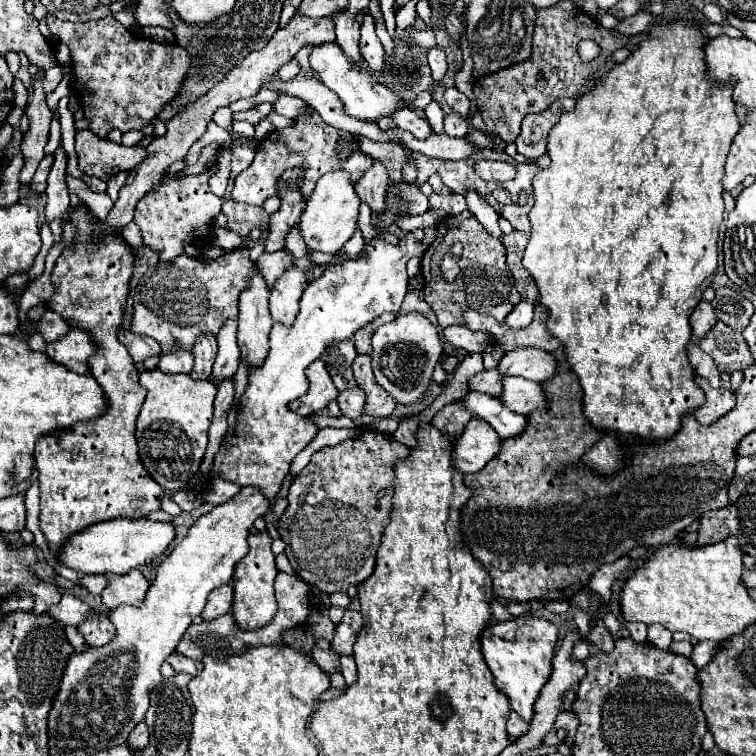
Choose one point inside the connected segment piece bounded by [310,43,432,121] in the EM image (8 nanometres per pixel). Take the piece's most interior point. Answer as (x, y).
(364, 97)

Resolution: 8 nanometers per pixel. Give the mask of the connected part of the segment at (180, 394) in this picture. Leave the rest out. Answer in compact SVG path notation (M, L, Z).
M160 369L142 371L140 385L148 391L136 425L140 459L162 489L186 489L188 481L198 473L208 447L208 427L212 423L218 389L214 381L196 381L190 375L168 375Z

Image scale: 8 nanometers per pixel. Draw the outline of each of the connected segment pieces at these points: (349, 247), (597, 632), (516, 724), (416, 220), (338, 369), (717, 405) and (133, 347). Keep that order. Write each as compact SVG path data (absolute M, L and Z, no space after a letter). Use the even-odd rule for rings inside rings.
M356 229L356 231L354 231L354 235L352 235L352 237L346 241L346 245L342 247L342 253L344 253L346 257L354 259L356 255L360 255L362 247L364 247L364 239L362 239L362 233L360 233L360 229Z
M594 627L588 634L588 641L596 645L600 651L610 652L614 649L614 639L606 627Z
M510 711L510 717L508 717L508 735L510 737L520 737L528 731L528 723L516 713L516 711Z
M399 216L396 219L396 225L404 231L422 229L422 216Z
M352 341L332 343L320 357L328 365L328 371L330 371L332 381L338 391L352 389L356 385L354 375L352 375L354 357L356 357L356 349L354 349Z
M696 375L696 379L698 379L698 385L704 389L706 399L708 399L706 405L700 407L700 409L694 413L694 417L698 419L698 423L710 425L710 423L718 421L722 415L726 415L726 413L730 413L730 411L734 409L734 405L736 405L736 395L734 395L730 389L726 389L726 387L714 389L714 387L710 387L710 383L708 383L706 379L702 379L700 375Z
M120 329L118 331L118 339L122 345L128 347L128 353L132 355L134 361L144 361L152 355L160 355L160 347L154 339L146 337L146 335L136 335L132 331L126 331L126 329Z

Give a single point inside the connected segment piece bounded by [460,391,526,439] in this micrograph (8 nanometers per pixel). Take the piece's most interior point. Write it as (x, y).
(506, 424)

